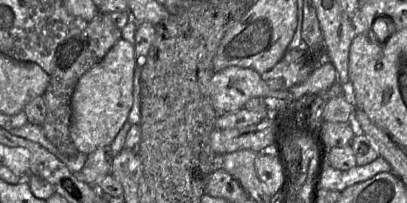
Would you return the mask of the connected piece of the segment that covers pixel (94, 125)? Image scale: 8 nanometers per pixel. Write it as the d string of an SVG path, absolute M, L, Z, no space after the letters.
M119 39L104 58L78 80L71 98L70 138L80 153L86 155L100 147L109 146L128 121L133 105L133 85L136 68L135 45Z

